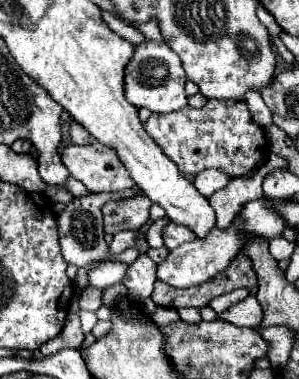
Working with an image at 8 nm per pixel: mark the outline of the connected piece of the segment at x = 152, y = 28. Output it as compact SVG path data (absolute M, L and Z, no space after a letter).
M152 20L143 24L133 24L135 28L139 29L145 37L150 40L154 40L157 42L164 42L164 38L162 37L157 22Z

